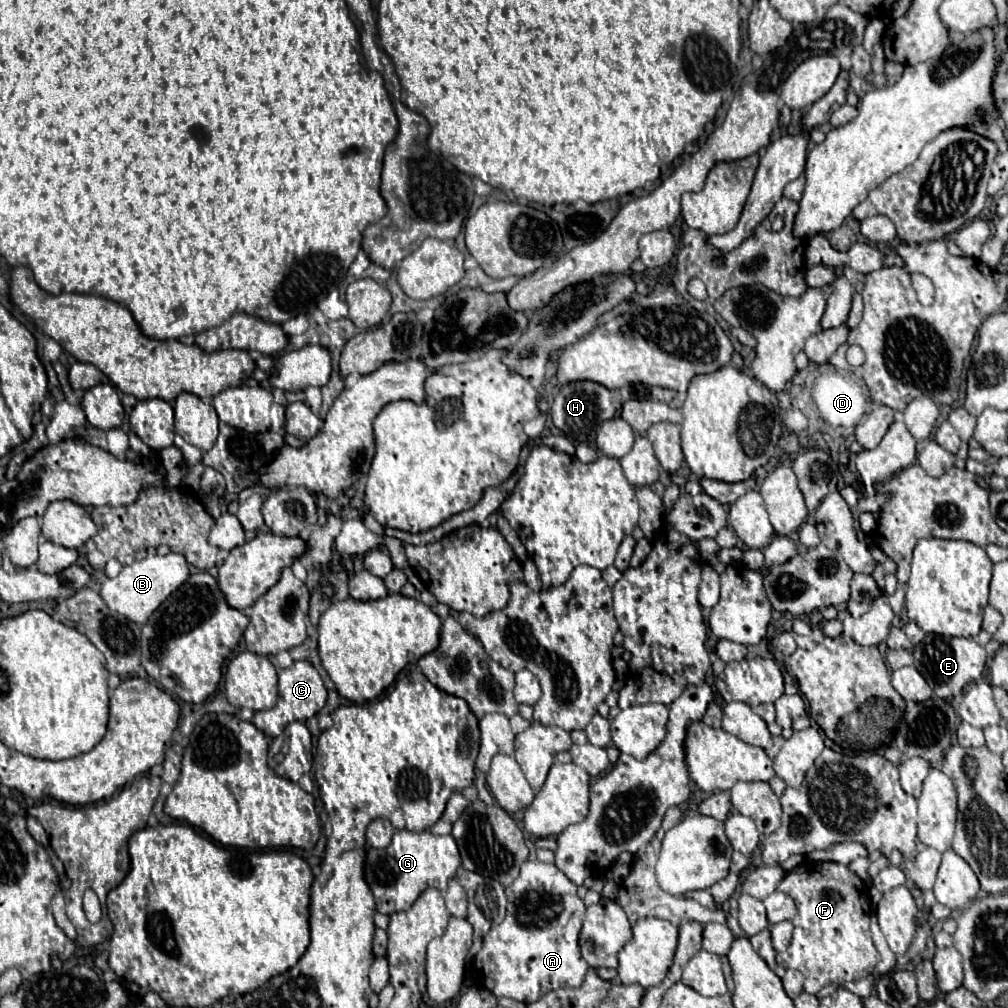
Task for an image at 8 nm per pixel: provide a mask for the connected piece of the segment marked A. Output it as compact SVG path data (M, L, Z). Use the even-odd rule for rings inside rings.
M524 861L516 881L510 887L506 887L506 897L506 919L484 937L484 945L474 959L474 967L484 977L484 987L496 999L510 997L522 1003L534 1003L546 993L560 987L580 987L588 971L588 963L582 959L578 949L578 933L582 927L586 907L576 895L576 885L554 863Z

